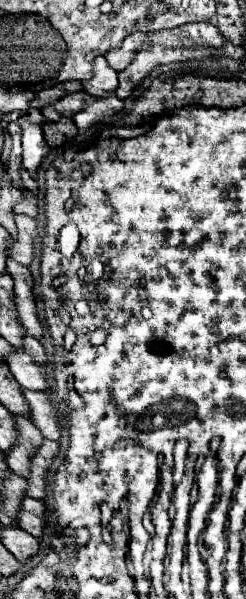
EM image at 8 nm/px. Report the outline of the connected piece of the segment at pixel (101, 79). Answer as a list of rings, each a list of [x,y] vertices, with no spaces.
[[[104,56],[94,58],[94,72],[92,80],[82,82],[84,90],[92,96],[104,96],[106,92],[114,92],[118,88],[118,72],[112,70]]]

